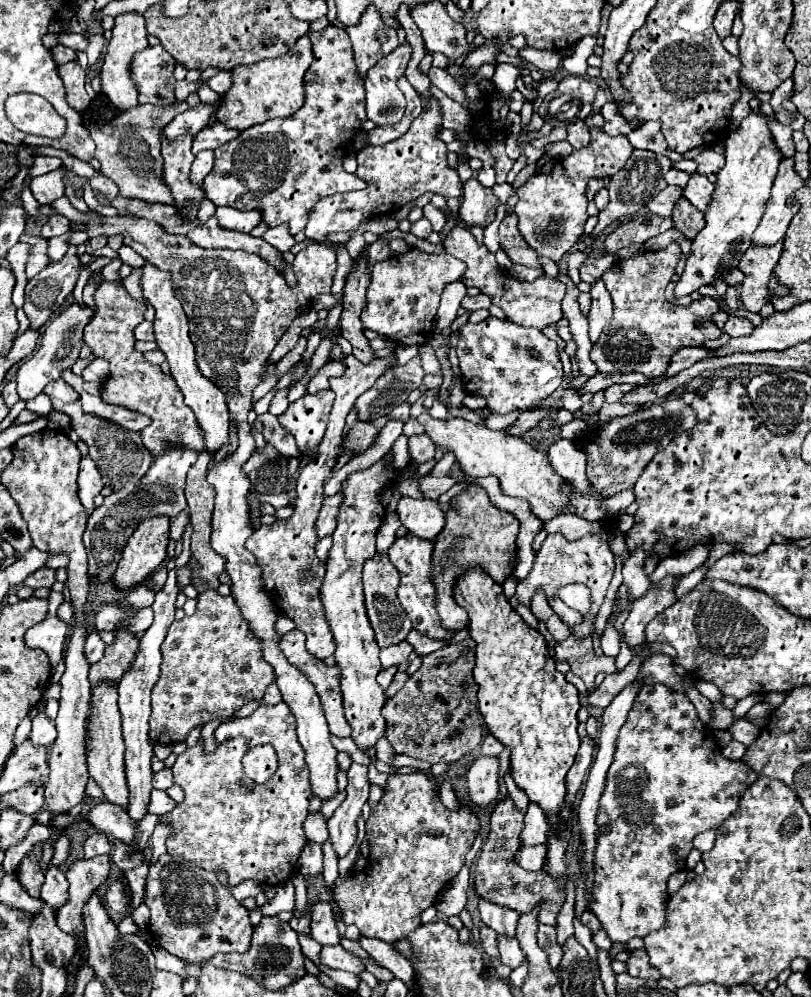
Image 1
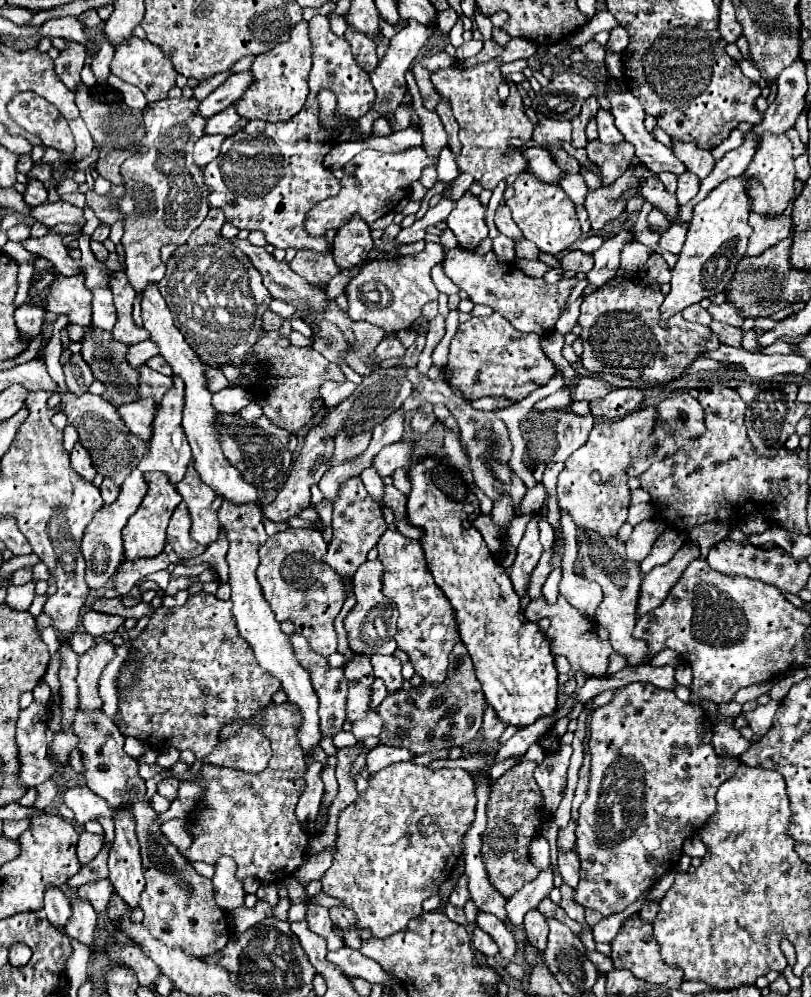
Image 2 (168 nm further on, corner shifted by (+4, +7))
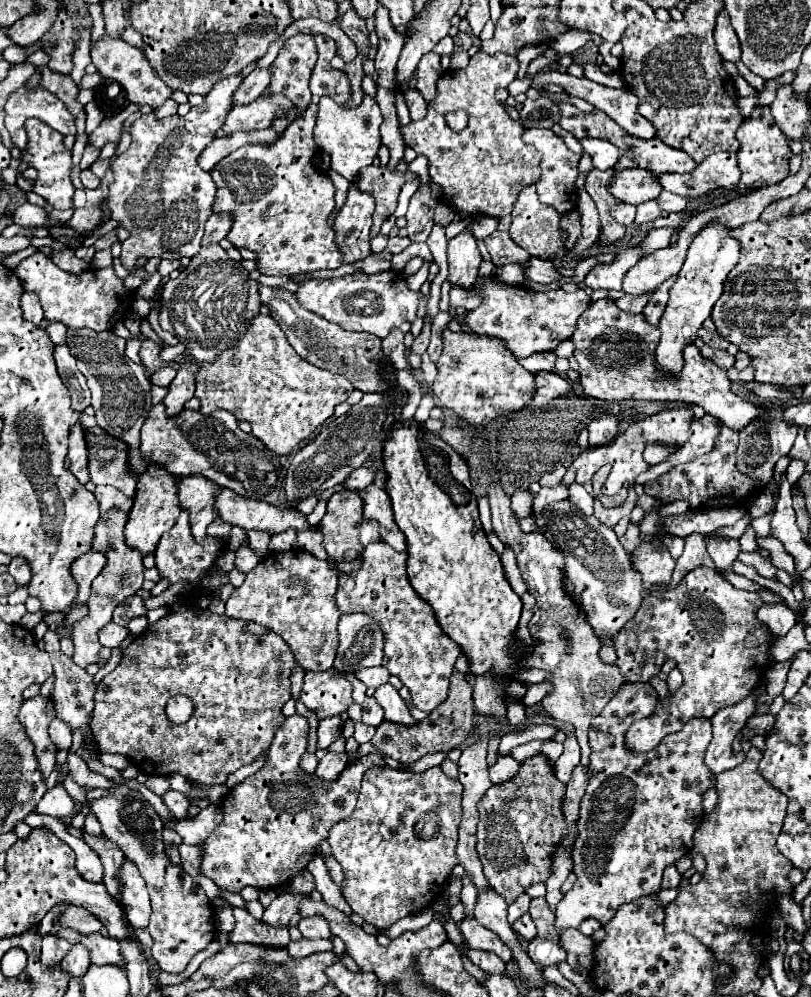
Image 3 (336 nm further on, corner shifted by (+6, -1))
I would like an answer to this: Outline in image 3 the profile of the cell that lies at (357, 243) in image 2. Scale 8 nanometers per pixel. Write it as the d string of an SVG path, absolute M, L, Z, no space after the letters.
M354 182L348 190L344 206L336 212L334 232L336 244L344 254L344 264L350 260L360 260L372 254L370 250L370 226L372 226L374 198L362 192Z

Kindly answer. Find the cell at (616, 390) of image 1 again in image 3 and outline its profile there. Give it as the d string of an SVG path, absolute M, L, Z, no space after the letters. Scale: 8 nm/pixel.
M534 372L536 376L536 398L534 398L534 410L544 408L550 400L560 398L572 390L570 382L556 372Z

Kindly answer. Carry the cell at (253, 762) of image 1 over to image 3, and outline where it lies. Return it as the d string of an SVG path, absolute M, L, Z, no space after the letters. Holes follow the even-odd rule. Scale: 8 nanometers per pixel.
M190 610L168 612L156 624L148 626L144 634L122 650L120 664L100 682L94 694L94 718L90 726L100 752L126 756L148 776L180 774L188 782L202 786L224 784L228 774L252 764L270 746L276 728L284 722L282 706L290 700L290 674L296 662L282 636L274 632L254 636L244 626L242 620L208 610L198 616ZM176 694L184 694L194 702L192 718L180 726L172 724L164 714L166 700Z

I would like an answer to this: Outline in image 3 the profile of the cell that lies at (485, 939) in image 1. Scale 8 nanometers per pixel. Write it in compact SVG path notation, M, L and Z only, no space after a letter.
M468 950L468 958L472 960L472 964L476 964L480 970L484 970L488 974L504 974L504 970L506 970L506 964L502 960L498 960L498 956L494 956L490 952Z

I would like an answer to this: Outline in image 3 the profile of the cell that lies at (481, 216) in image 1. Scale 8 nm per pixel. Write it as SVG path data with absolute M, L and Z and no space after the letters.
M462 232L448 242L448 282L452 286L470 290L478 280L480 262L482 256L470 232Z

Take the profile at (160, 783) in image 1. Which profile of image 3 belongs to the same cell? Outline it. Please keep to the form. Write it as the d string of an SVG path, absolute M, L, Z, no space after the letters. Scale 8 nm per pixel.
M168 790L166 794L164 794L164 804L174 812L174 816L178 818L178 820L186 820L186 818L190 818L190 814L188 814L188 808L190 808L190 802L186 800L186 796L182 796L180 792L174 792L174 790Z

